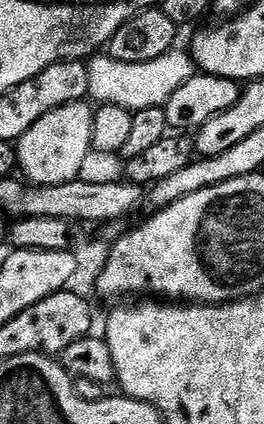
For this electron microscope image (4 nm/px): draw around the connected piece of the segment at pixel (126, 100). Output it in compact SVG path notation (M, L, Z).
M177 46L171 52L162 54L162 58L154 58L154 62L118 62L107 54L96 54L87 61L90 74L88 96L97 105L109 104L122 106L130 113L163 108L165 102L180 89L190 78L198 74L191 51Z

